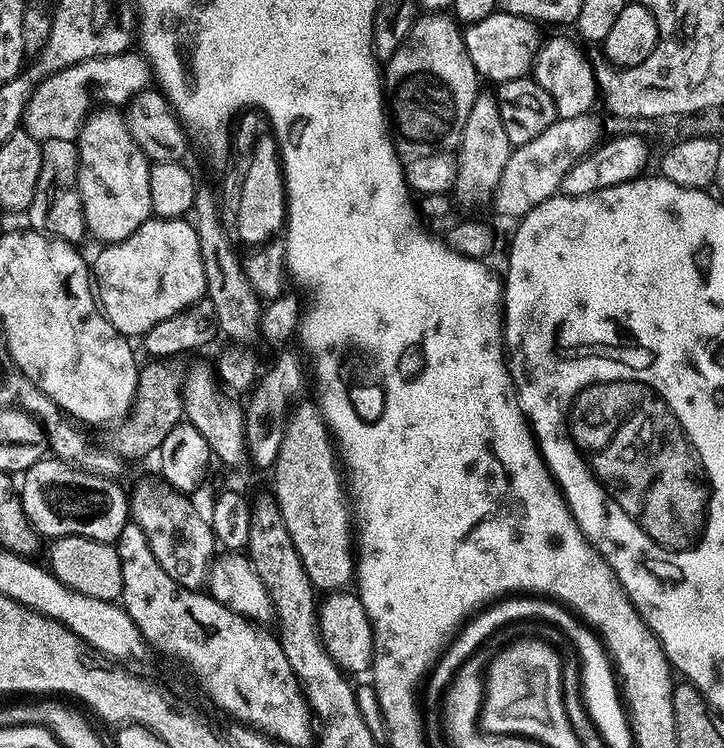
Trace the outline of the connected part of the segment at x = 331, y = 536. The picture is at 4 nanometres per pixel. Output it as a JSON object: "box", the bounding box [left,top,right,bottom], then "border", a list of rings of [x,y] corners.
{"box":[270,399,354,594],"border":[[[311,399],[309,400],[304,400],[301,404],[293,403],[287,413],[276,463],[270,469],[273,488],[271,491],[276,497],[282,522],[286,522],[286,530],[290,530],[294,550],[298,550],[298,558],[310,578],[313,589],[327,594],[347,589],[353,583],[354,536],[350,531],[350,504],[346,499],[346,488],[342,483],[342,472],[338,467],[334,441],[328,431],[328,425],[324,423],[324,418],[320,414],[319,407]]]}

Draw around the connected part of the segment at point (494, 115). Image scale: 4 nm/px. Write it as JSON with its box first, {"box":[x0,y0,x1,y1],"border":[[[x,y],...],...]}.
{"box":[453,91,513,206],"border":[[[477,91],[474,104],[466,118],[463,138],[460,140],[457,160],[459,162],[458,178],[455,180],[453,195],[457,203],[468,206],[486,203],[493,197],[499,184],[502,172],[513,151],[506,128],[502,123],[501,111],[498,108],[496,95],[493,91]]]}

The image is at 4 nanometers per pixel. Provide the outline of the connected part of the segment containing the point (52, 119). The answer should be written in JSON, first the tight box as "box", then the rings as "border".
{"box":[23,50,149,142],"border":[[[129,50],[118,56],[95,56],[93,60],[84,60],[81,64],[44,77],[33,88],[28,104],[24,107],[23,131],[29,132],[35,140],[41,142],[50,138],[76,140],[84,125],[84,117],[93,107],[92,96],[100,100],[96,102],[108,106],[124,106],[140,91],[147,89],[149,84],[148,62],[139,51]]]}

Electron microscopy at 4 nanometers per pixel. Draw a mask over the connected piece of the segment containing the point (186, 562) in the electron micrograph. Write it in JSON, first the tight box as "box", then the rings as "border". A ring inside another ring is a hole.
{"box":[130,478,218,589],"border":[[[163,478],[140,480],[130,492],[130,516],[146,534],[150,550],[162,570],[187,588],[203,589],[208,565],[214,559],[218,545],[212,535],[211,523],[191,504],[189,497],[172,488]]]}

